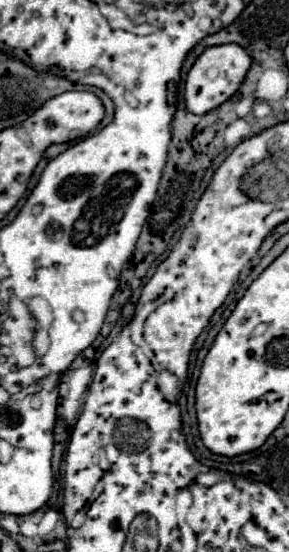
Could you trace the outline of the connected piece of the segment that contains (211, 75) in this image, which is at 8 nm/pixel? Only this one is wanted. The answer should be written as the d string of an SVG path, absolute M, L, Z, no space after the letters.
M235 43L207 47L187 73L187 81L185 81L187 111L193 115L203 115L225 103L239 89L239 83L243 81L247 69L249 69L249 55L245 55L243 47L237 47Z

